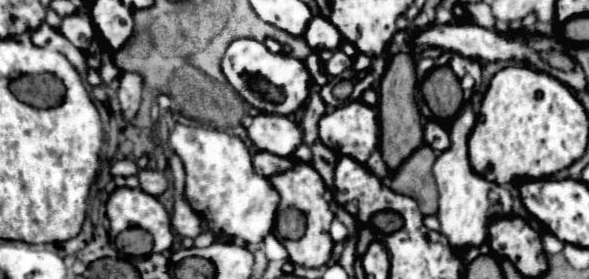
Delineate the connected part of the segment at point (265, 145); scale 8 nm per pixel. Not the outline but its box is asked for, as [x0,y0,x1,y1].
[247,114,303,156]

